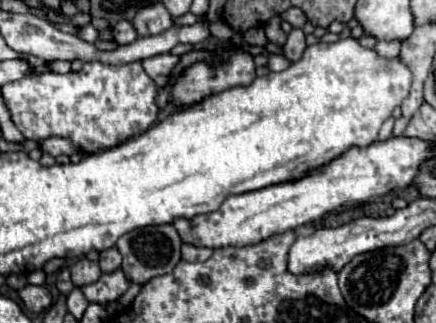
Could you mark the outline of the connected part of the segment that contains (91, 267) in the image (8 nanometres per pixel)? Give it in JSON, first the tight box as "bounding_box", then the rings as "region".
{"bounding_box":[72,258,100,286],"region":[[[80,258],[72,268],[72,282],[76,286],[84,286],[84,284],[92,284],[100,278],[100,266],[98,262],[92,262],[88,258]]]}

